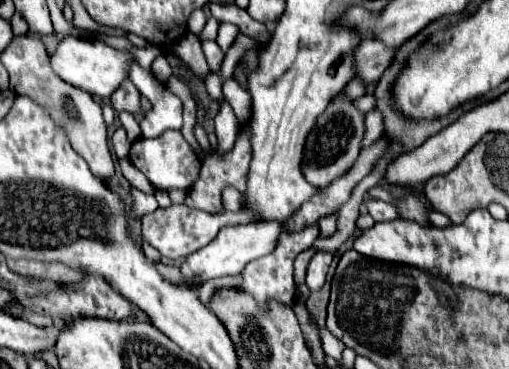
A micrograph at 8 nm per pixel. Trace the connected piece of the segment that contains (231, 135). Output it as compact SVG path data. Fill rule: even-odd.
M226 100L222 102L220 112L216 116L216 136L218 136L218 150L212 150L212 152L224 154L234 148L234 142L238 136L238 120Z

